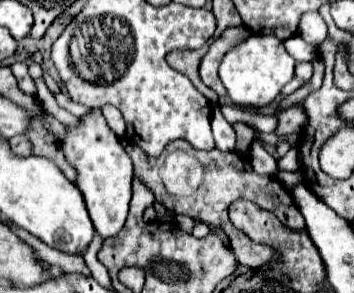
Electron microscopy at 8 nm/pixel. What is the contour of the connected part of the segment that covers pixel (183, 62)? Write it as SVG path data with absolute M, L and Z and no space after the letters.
M205 44L205 46L197 48L197 50L173 50L173 52L167 54L167 64L169 64L173 70L185 74L185 76L193 82L193 86L195 86L211 104L215 104L215 102L217 102L217 94L215 94L211 88L207 88L207 86L201 82L201 78L199 78L199 60L201 60L203 54L207 52L207 48L209 48L209 44Z

